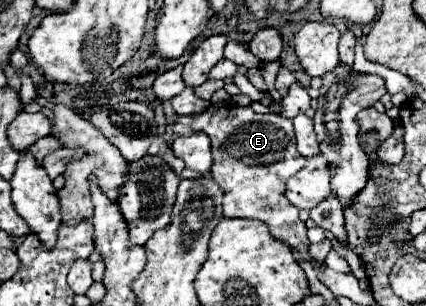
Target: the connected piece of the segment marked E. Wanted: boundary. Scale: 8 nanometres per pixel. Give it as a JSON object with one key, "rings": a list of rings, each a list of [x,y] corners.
{"rings":[[[232,101],[210,105],[200,115],[178,117],[176,135],[206,133],[212,139],[212,151],[218,155],[218,165],[212,167],[212,179],[224,189],[224,217],[248,217],[268,225],[270,235],[294,247],[308,257],[306,225],[298,217],[298,209],[284,197],[286,181],[304,167],[306,159],[296,149],[292,121],[282,115],[258,115],[252,107],[240,107]]]}

